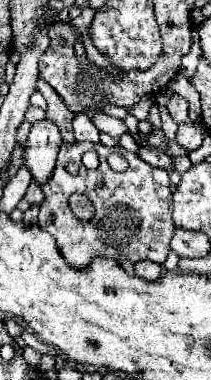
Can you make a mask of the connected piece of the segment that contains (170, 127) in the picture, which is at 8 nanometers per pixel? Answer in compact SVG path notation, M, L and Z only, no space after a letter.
M164 109L164 115L160 115L160 119L162 119L162 131L164 131L164 137L166 137L166 139L170 139L170 141L174 141L178 125L174 123L174 119L168 115L168 111L166 111L166 109Z

